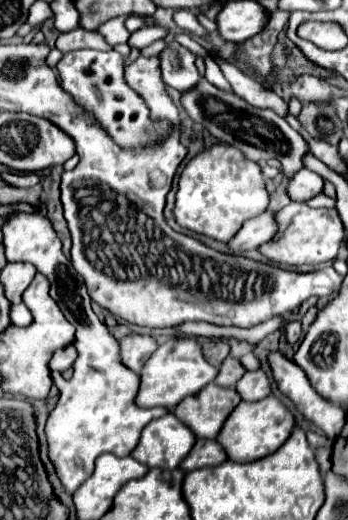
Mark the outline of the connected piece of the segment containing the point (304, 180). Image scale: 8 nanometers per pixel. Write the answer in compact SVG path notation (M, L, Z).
M301 169L297 171L289 181L287 181L287 195L291 201L299 201L305 203L311 197L315 197L319 191L323 189L323 179L309 171L309 169Z

